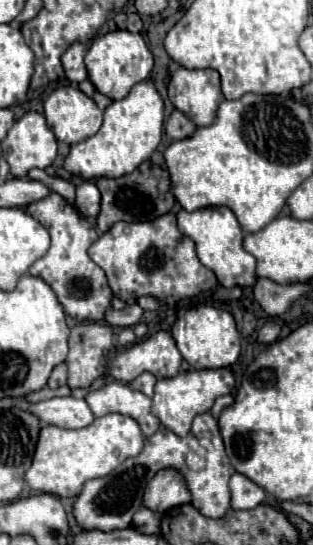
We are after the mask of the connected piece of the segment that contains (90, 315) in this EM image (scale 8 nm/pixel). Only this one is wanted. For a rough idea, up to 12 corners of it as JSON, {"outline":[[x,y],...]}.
{"outline":[[57,193],[27,211],[51,235],[31,265],[73,319],[103,321],[113,293],[99,237]]}

